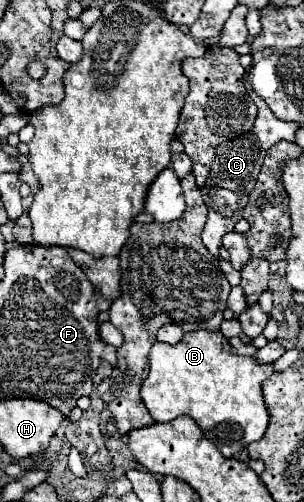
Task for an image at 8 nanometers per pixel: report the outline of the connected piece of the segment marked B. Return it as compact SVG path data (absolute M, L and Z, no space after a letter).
M192 331L184 333L184 337L176 345L156 343L148 355L150 371L142 383L142 401L150 411L156 423L168 423L180 415L188 415L196 421L196 425L204 431L204 435L216 443L224 457L236 457L246 445L264 437L270 415L264 407L262 383L272 375L272 365L258 365L254 357L240 357L230 353L230 341L220 333L210 331Z

